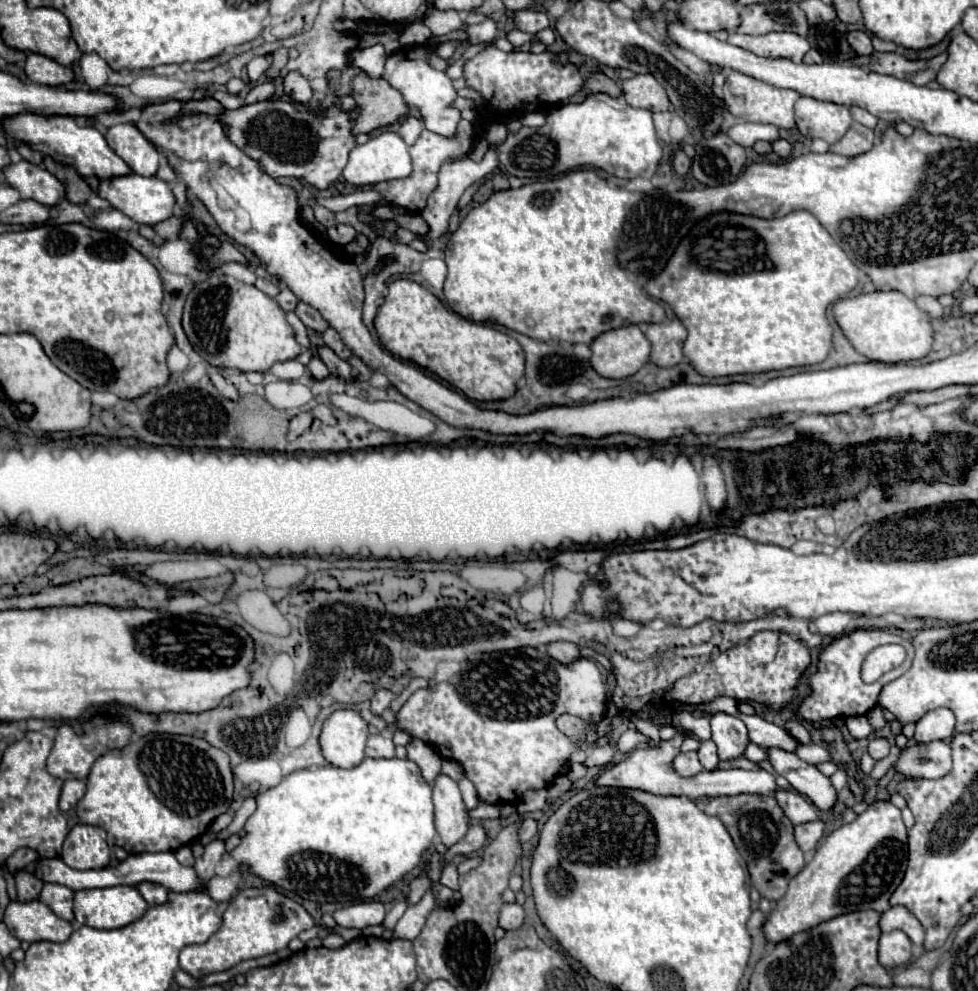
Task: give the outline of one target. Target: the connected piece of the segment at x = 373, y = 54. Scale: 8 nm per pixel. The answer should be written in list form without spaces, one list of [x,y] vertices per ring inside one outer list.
[[[374,45],[368,49],[362,49],[360,53],[356,53],[352,57],[352,63],[356,67],[360,67],[368,77],[382,77],[384,73],[384,61],[386,61],[386,53],[382,45]]]

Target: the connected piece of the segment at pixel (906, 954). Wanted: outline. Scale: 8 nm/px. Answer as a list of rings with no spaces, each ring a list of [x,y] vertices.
[[[904,931],[882,933],[880,949],[878,949],[880,963],[884,967],[898,967],[910,961],[912,957],[912,941]]]

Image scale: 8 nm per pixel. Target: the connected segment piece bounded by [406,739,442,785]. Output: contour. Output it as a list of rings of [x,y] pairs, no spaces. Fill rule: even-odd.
[[[410,739],[406,751],[408,751],[408,759],[420,767],[422,777],[432,785],[436,775],[440,773],[440,763],[442,763],[440,755],[436,755],[436,751],[422,739]]]

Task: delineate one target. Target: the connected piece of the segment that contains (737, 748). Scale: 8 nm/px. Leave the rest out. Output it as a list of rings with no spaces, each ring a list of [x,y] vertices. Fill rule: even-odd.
[[[714,713],[710,717],[712,725],[712,741],[718,747],[718,757],[720,759],[734,759],[744,753],[744,747],[748,745],[746,737],[746,725],[728,715],[728,713]]]

